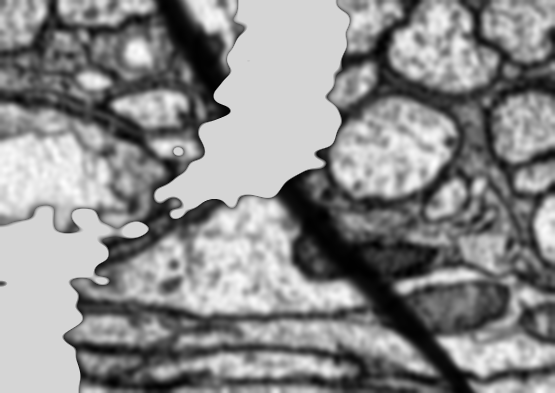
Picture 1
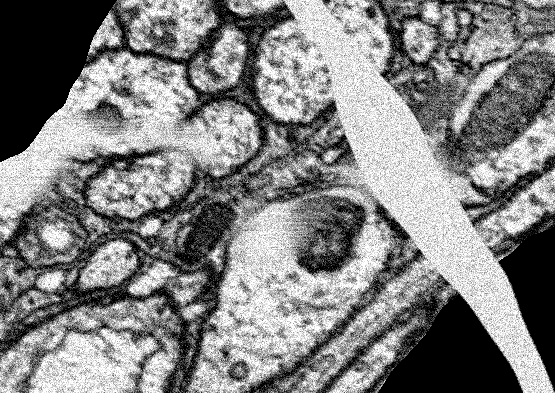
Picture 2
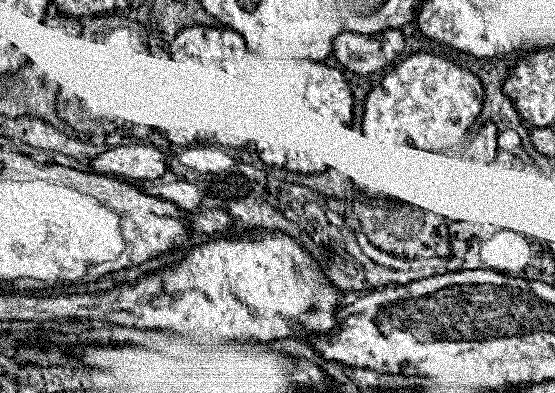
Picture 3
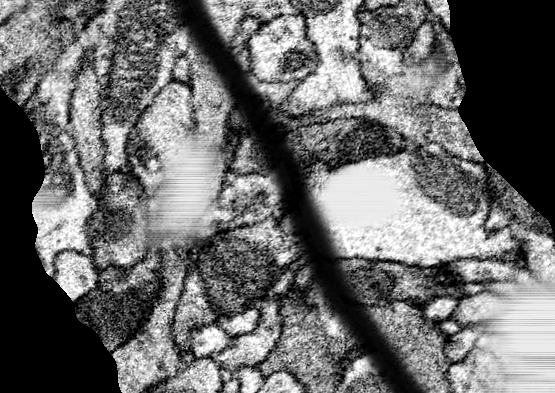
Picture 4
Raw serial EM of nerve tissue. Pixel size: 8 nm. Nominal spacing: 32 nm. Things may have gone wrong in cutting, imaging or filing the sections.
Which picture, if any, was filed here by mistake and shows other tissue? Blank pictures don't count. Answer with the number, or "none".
4

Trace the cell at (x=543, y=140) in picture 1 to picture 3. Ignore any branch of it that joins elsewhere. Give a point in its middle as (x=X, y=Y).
(x=552, y=86)

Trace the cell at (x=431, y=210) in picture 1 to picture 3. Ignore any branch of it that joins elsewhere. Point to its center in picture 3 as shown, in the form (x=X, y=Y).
(x=481, y=151)

